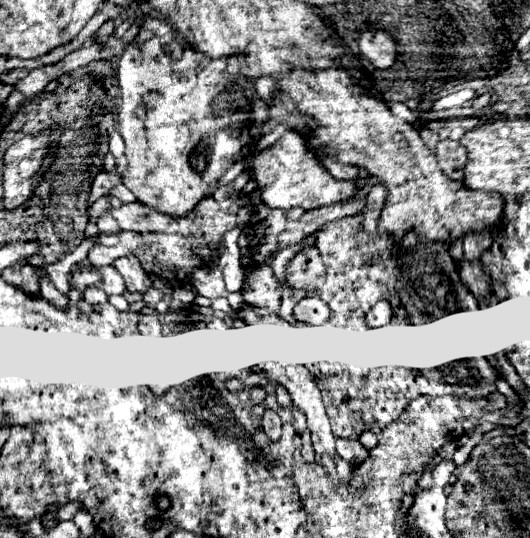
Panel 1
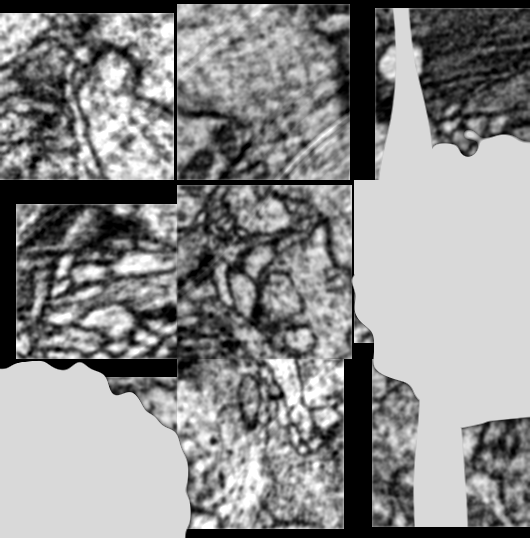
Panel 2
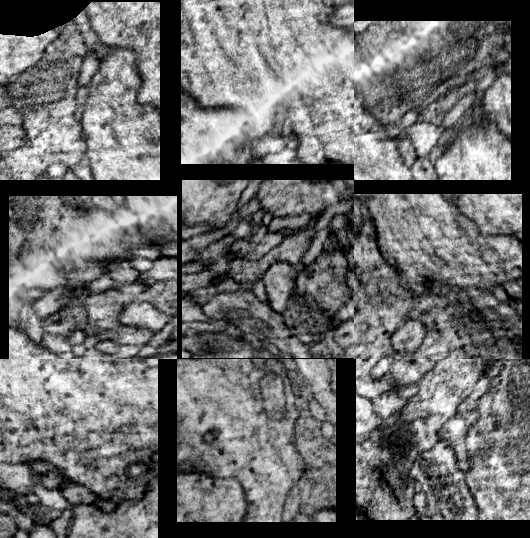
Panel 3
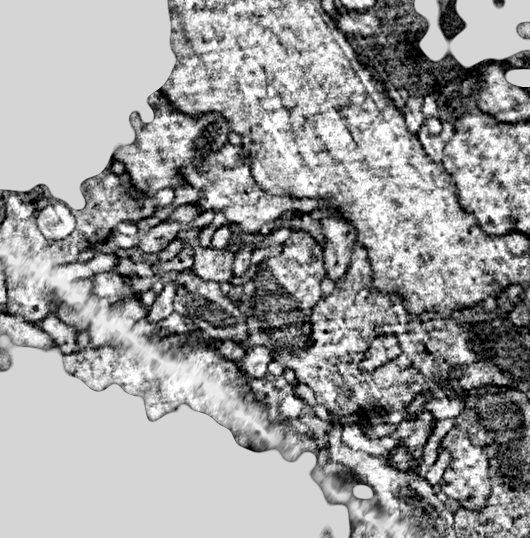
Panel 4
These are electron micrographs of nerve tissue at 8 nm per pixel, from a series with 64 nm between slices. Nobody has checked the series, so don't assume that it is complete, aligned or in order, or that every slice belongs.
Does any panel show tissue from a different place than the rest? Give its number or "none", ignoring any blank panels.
none

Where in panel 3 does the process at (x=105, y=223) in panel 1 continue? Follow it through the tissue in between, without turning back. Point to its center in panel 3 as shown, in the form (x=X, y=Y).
(x=121, y=270)

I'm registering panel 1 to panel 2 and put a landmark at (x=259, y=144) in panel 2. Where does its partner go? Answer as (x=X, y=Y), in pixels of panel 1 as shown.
(x=280, y=112)

